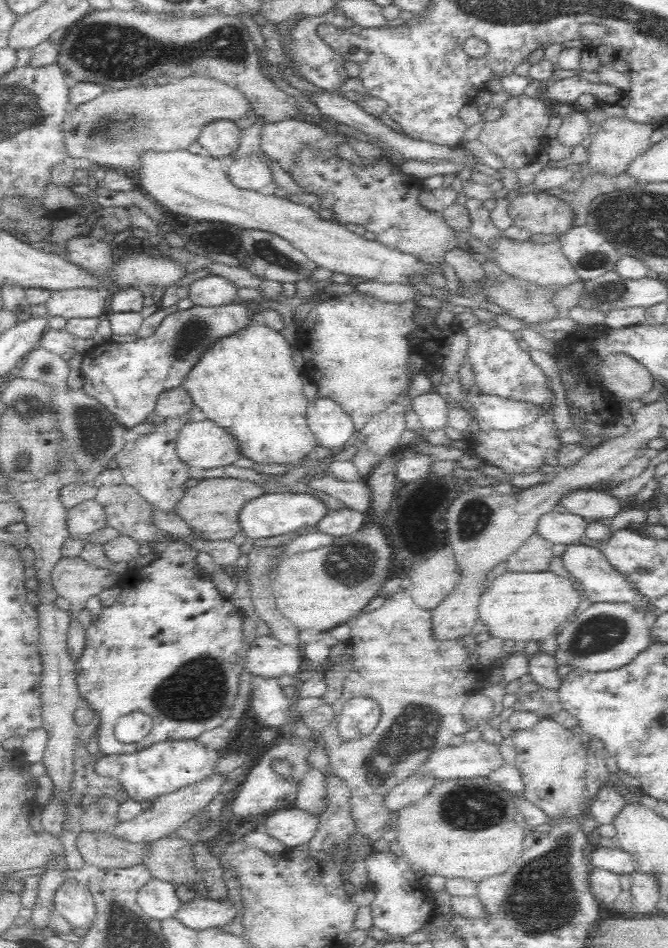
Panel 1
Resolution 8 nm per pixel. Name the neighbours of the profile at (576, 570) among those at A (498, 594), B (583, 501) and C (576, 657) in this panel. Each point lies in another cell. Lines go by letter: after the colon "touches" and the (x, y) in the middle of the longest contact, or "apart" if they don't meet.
A: touches (577, 586)
B: apart
C: touches (621, 601)

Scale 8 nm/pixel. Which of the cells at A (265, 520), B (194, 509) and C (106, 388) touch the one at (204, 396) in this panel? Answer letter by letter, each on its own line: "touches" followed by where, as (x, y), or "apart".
A: apart
B: apart
C: touches (217, 340)

